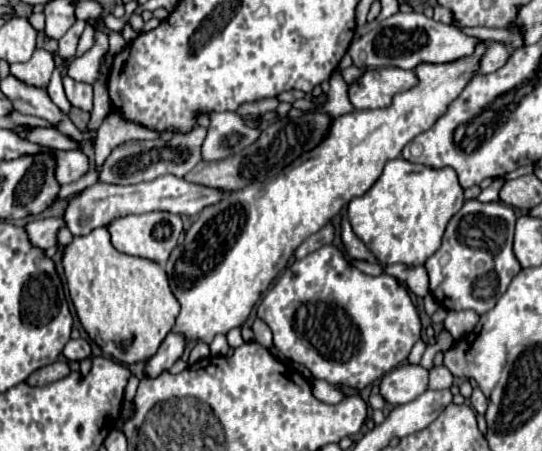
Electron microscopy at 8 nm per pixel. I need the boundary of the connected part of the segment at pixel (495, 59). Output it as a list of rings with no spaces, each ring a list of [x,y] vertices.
[[[488,41],[488,51],[482,57],[482,67],[480,73],[492,73],[498,67],[502,67],[502,63],[506,63],[506,59],[510,57],[510,51],[504,43],[498,41]]]

